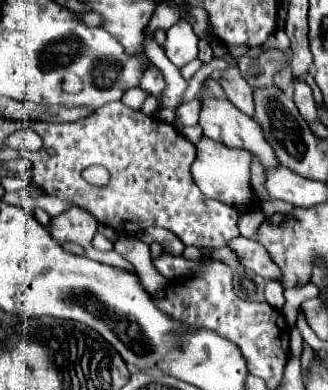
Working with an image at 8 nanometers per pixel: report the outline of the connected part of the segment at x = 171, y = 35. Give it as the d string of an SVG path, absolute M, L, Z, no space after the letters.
M178 20L166 32L166 56L172 60L174 66L184 66L198 56L198 36L194 34L192 26L186 20Z

